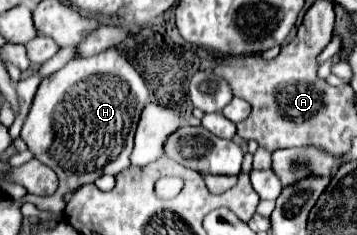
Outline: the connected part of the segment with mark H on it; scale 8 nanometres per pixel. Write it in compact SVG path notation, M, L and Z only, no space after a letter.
M115 47L87 59L73 59L51 77L45 77L25 117L21 137L35 159L57 173L59 189L55 199L53 195L27 195L23 201L31 201L39 211L61 215L63 205L57 205L57 199L65 199L67 193L93 183L105 173L117 175L127 169L133 135L147 101L145 81Z

